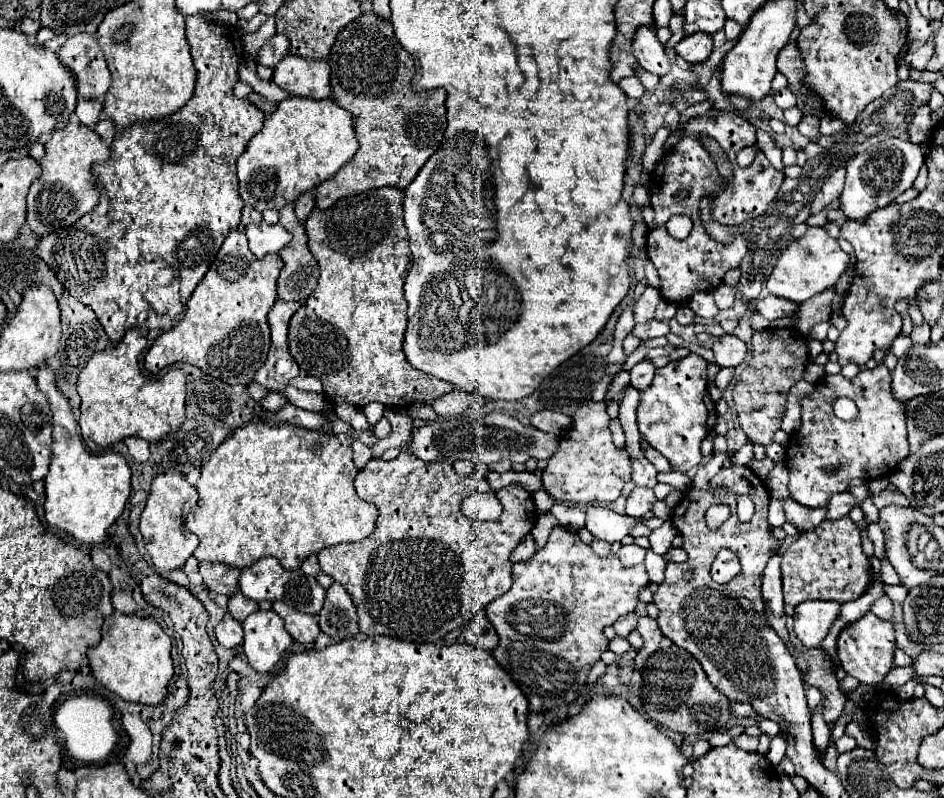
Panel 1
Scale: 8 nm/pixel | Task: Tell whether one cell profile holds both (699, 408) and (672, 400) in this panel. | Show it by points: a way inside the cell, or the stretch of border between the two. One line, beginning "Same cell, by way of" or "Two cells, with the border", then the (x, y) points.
Same cell, by way of (696, 410)

